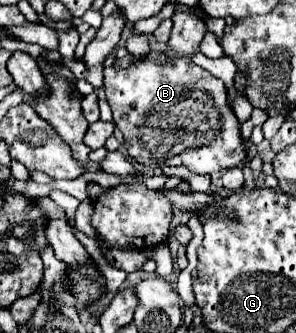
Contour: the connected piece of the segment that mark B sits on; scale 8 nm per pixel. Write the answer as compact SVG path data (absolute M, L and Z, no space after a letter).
M170 54L174 64L158 66L150 60L136 62L124 70L104 68L104 90L108 104L114 114L114 122L118 130L126 138L128 154L140 164L170 164L170 166L186 166L196 174L212 174L226 168L242 168L244 166L244 144L240 138L240 124L232 110L226 110L226 86L220 78L212 76L208 70L196 66L190 58L178 58Z

